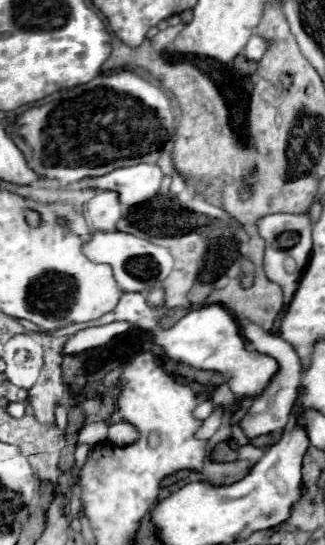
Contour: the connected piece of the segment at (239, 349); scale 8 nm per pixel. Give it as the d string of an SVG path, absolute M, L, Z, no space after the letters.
M220 304L194 308L184 318L180 318L172 328L162 328L160 324L156 324L154 328L148 330L148 336L178 364L186 364L198 370L222 372L228 378L230 390L238 396L258 398L278 370L274 358L264 356L256 350L246 350L238 322Z

